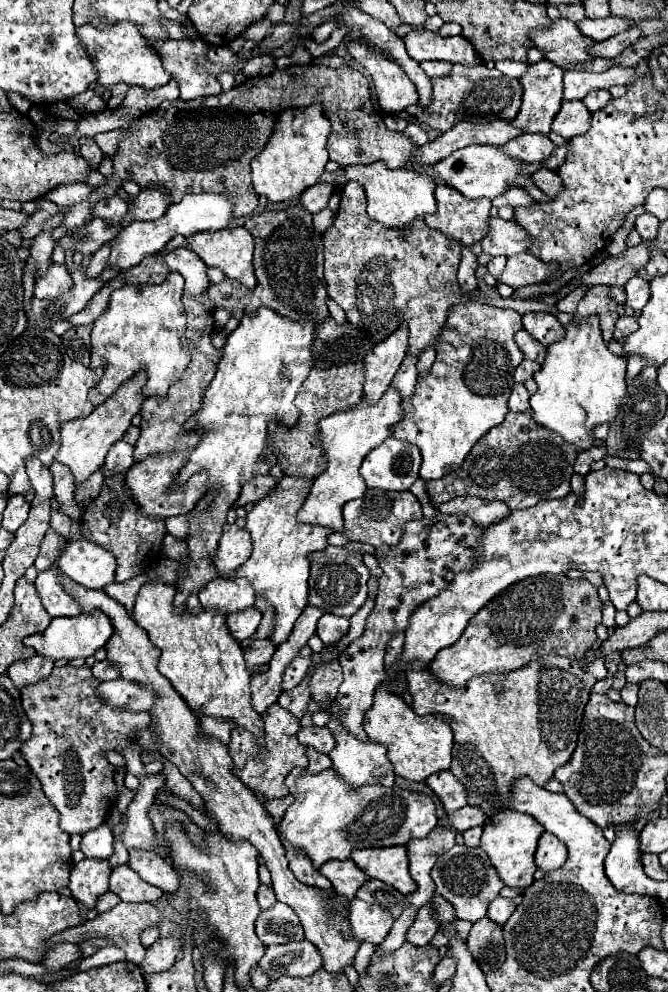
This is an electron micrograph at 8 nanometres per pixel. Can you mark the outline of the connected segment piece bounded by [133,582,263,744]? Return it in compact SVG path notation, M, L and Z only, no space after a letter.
M149 582L141 586L133 608L135 622L147 630L151 642L161 650L159 672L173 684L193 712L231 720L251 732L257 744L263 744L263 720L251 706L251 676L245 668L241 646L229 636L225 616L211 610L201 610L199 614L185 610L183 614L175 614L173 596L173 586Z

